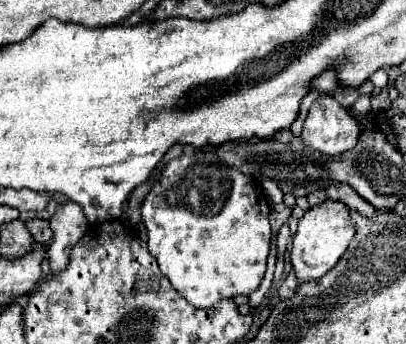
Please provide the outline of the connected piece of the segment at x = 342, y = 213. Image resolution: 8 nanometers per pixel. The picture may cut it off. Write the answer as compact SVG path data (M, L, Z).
M325 200L317 206L311 206L303 218L299 220L297 234L293 236L293 248L291 248L291 264L297 274L297 282L311 282L319 280L325 272L329 272L335 262L341 258L341 254L349 248L349 242L355 236L355 228L349 216L349 208L339 200Z

